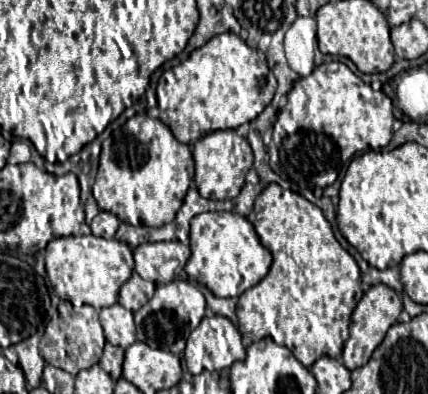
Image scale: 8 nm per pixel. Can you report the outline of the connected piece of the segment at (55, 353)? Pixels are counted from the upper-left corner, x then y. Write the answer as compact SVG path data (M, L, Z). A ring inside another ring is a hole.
M61 299L58 306L60 319L51 321L45 329L45 335L41 339L41 355L49 365L55 365L71 375L77 375L83 369L89 369L91 365L99 363L103 355L103 328L99 320L101 309L93 309L91 305L83 303L81 299Z

